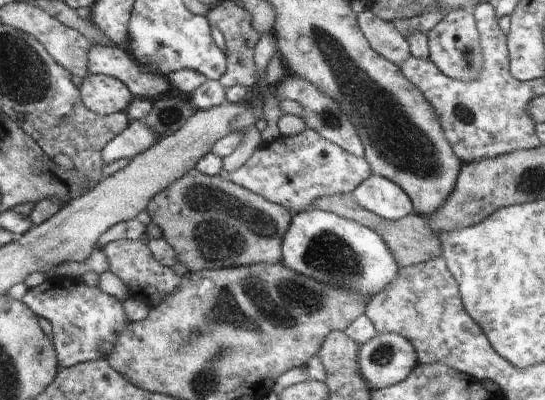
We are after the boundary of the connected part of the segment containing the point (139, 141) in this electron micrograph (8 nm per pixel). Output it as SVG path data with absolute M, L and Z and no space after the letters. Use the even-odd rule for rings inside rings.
M139 120L130 121L127 129L115 136L102 151L102 158L106 164L111 164L121 158L136 158L143 150L154 146L160 138L153 128L149 130L147 124Z

